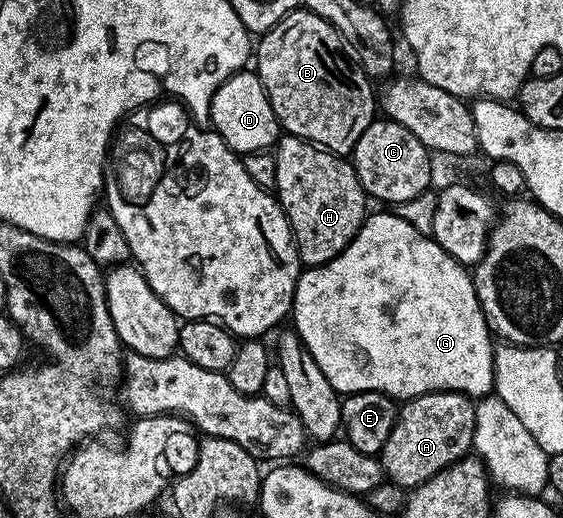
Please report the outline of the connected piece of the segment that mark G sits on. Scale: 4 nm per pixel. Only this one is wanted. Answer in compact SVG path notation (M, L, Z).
M386 211L390 213L374 213L371 212L363 221L360 231L348 243L348 247L338 257L333 257L327 265L316 265L307 268L305 272L299 276L298 286L294 292L294 307L292 310L293 328L296 330L300 340L306 344L306 350L312 355L312 359L316 359L316 363L320 363L320 371L324 371L324 375L328 379L328 383L332 383L332 387L339 395L348 393L363 393L364 391L376 391L377 393L387 393L388 396L395 399L409 399L411 397L419 397L425 393L440 393L449 391L451 393L464 393L471 399L479 399L489 396L494 393L494 351L496 348L495 342L490 342L492 338L492 330L486 324L486 316L482 310L482 304L478 302L478 292L474 289L474 278L468 272L467 266L461 265L456 259L452 259L452 255L448 255L448 251L444 251L444 247L440 247L434 242L433 236L416 231L416 227L412 227L412 223L408 223L404 218L398 216L397 212Z

